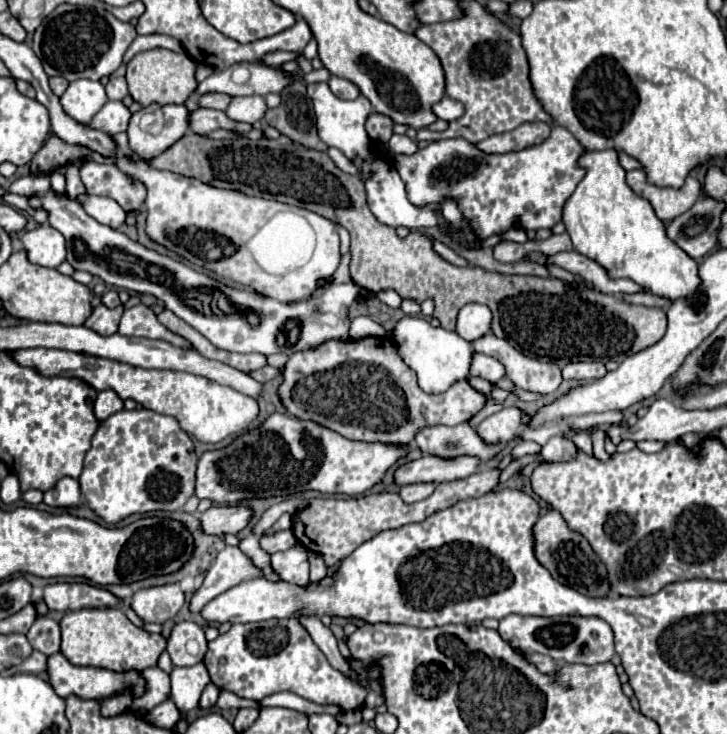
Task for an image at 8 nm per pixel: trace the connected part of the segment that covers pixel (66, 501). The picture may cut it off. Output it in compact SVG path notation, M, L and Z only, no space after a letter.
M61 478L55 482L51 490L45 490L45 504L55 506L55 508L71 508L79 506L81 502L81 492L79 492L79 482L75 478Z

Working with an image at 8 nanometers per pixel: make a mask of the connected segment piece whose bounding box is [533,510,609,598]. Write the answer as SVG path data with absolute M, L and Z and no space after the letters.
M549 510L545 516L541 516L533 526L533 534L535 534L535 558L541 566L545 566L551 572L555 580L585 596L601 598L609 594L605 564L599 560L589 542L579 532L571 532L571 528L557 510Z

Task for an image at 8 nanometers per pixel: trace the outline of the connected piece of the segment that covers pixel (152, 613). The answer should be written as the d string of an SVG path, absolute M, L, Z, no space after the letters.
M167 584L167 586L153 586L139 590L131 598L131 608L143 622L157 622L163 624L181 610L185 602L185 596L179 588L179 584Z

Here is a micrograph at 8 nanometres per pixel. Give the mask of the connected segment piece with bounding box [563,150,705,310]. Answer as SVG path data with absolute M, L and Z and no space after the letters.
M583 152L579 164L587 174L563 208L563 222L575 250L601 264L609 278L629 278L649 294L669 302L699 294L701 300L695 304L695 310L699 310L705 304L699 262L689 254L683 254L683 250L667 238L665 224L657 218L653 206L627 186L625 170L617 162L617 152Z

